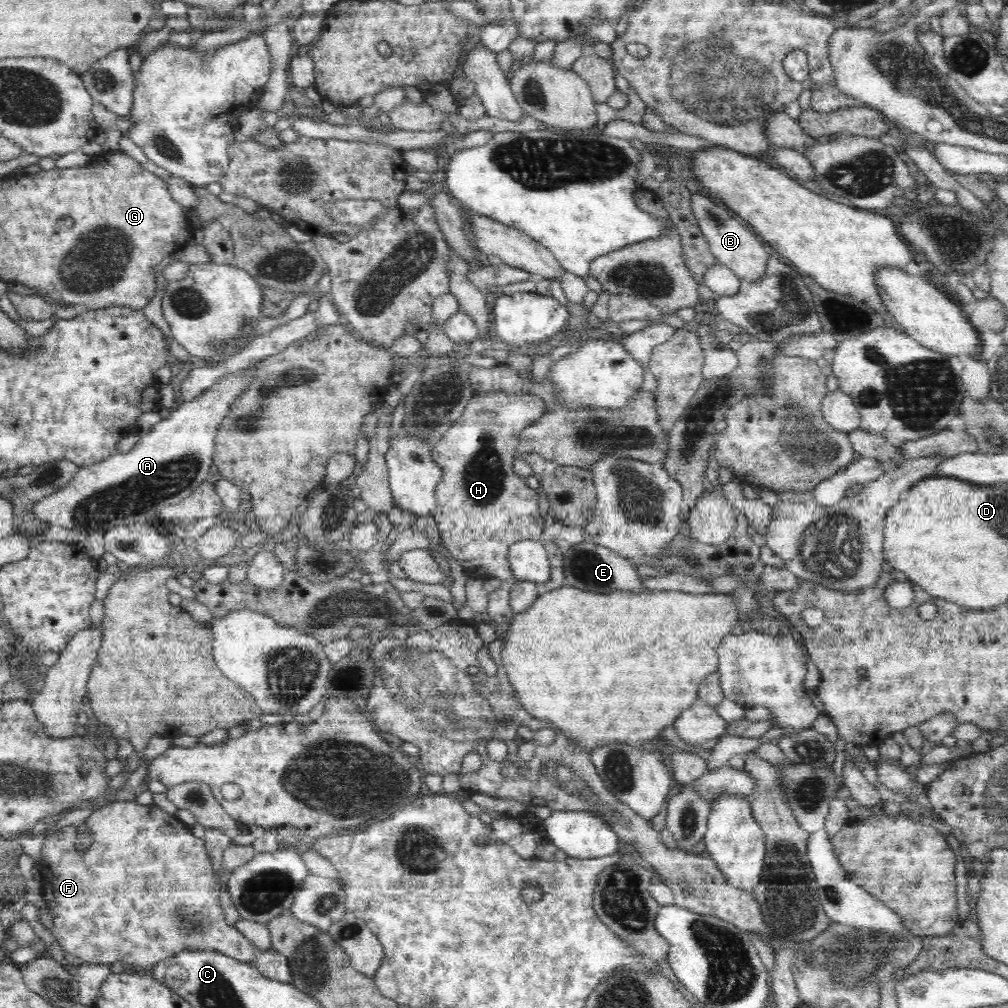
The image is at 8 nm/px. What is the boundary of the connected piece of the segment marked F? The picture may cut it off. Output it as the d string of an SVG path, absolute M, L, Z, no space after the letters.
M112 802L108 806L95 809L92 814L85 820L86 826L89 828L92 844L86 851L78 851L75 848L77 840L79 825L65 826L58 830L52 836L46 838L43 848L41 850L41 857L38 863L41 876L40 882L41 892L47 904L48 910L52 915L52 934L62 946L65 952L74 954L76 958L82 958L84 962L92 965L104 964L111 965L114 962L121 960L128 964L128 970L131 972L147 973L147 970L154 969L158 962L166 961L166 958L173 958L176 954L182 953L184 950L205 950L205 952L214 952L235 958L240 962L250 962L258 950L256 946L250 943L249 939L245 937L235 925L230 925L224 918L223 907L221 906L219 895L222 877L216 875L216 869L212 867L210 855L204 846L205 841L200 838L195 838L191 834L191 828L171 815L168 812L160 809L158 805L152 803L151 805L141 805L134 802Z

